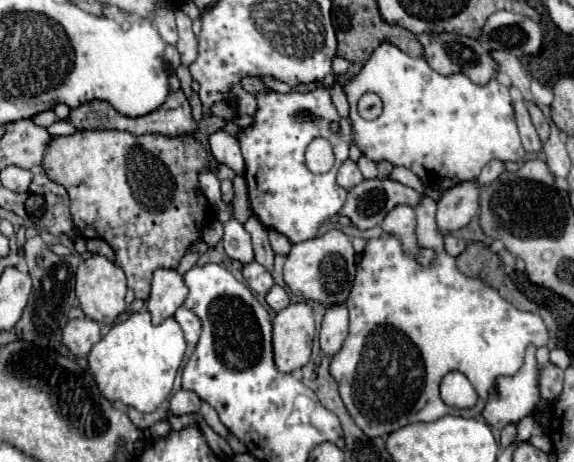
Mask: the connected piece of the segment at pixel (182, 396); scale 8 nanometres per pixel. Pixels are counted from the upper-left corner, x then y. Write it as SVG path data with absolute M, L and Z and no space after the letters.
M178 390L172 398L170 398L170 410L174 414L194 414L200 410L200 398L196 392L192 390Z

